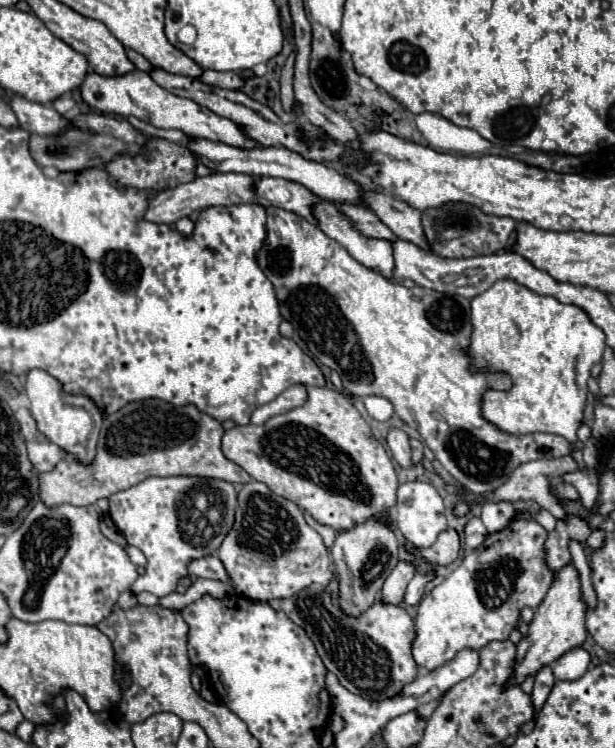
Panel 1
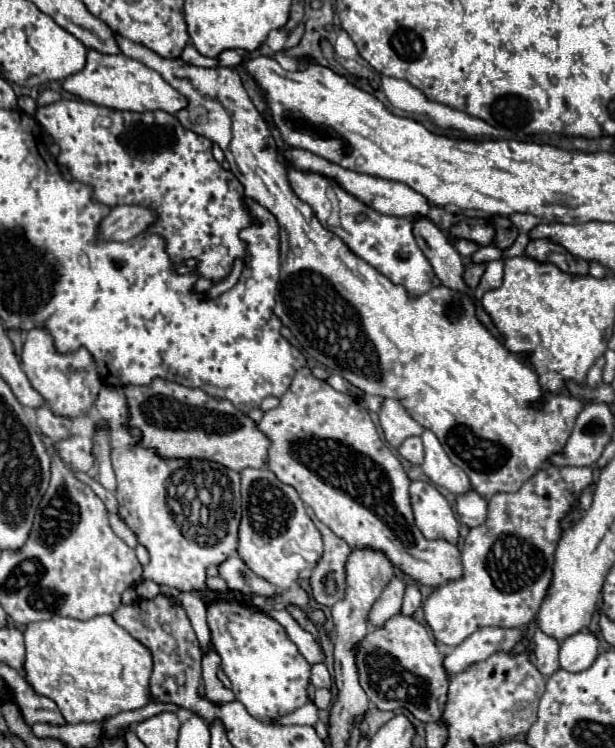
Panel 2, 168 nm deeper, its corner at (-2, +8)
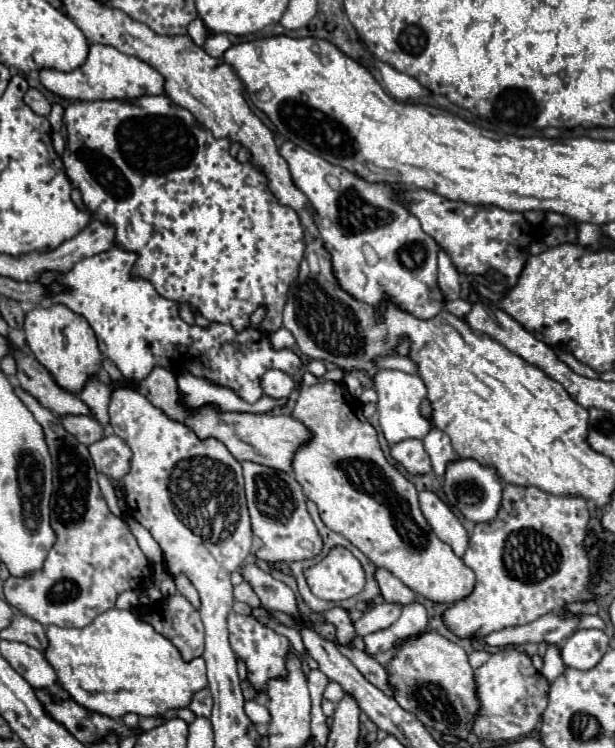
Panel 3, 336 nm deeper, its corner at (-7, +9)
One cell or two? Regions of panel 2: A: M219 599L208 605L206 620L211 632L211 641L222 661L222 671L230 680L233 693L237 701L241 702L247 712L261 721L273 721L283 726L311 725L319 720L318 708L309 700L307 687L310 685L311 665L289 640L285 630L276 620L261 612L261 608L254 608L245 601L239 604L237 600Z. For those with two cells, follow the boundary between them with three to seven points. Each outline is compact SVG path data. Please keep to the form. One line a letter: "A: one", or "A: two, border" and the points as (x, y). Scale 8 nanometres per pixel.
A: two, border (310, 701), (291, 711), (272, 720)

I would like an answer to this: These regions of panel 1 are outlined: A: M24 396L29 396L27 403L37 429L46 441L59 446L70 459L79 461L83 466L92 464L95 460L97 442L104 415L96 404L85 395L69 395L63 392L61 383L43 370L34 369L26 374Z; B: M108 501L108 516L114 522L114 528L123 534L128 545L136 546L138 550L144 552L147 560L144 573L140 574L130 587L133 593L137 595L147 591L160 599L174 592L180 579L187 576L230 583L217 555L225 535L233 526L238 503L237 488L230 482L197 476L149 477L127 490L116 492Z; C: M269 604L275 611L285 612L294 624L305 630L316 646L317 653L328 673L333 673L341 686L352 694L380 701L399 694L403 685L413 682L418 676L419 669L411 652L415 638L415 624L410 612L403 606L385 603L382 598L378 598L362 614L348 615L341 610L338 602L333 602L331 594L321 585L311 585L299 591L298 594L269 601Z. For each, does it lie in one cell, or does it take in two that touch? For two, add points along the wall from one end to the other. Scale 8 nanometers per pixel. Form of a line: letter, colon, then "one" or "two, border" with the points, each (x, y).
A: one
B: two, border (216, 554), (193, 558), (186, 565), (188, 575)
C: one

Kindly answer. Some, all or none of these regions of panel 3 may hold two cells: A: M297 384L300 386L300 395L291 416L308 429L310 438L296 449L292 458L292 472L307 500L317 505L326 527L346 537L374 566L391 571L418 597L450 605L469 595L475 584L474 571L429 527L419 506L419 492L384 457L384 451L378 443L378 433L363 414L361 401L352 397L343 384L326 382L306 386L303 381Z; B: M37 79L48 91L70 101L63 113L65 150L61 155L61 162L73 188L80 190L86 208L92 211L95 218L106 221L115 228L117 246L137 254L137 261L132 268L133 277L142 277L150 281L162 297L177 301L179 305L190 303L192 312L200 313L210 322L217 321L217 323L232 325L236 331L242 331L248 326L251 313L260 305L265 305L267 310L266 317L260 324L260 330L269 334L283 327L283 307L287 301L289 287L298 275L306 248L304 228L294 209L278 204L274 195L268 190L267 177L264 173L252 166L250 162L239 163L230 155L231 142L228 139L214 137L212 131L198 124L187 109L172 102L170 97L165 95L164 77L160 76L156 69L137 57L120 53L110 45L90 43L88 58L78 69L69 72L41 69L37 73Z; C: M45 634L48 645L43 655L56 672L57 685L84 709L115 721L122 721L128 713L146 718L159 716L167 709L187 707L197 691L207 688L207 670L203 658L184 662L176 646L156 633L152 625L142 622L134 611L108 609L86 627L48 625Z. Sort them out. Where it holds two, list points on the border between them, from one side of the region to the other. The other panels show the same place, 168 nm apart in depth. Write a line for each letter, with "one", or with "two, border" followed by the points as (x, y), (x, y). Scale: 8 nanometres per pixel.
A: one
B: two, border (164, 95), (144, 95), (127, 100), (114, 98), (94, 100), (73, 99), (70, 101)
C: one

